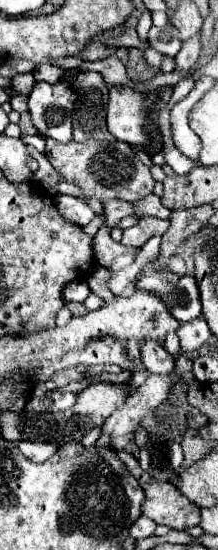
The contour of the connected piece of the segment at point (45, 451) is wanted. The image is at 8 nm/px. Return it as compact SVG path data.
M18 441L16 447L22 451L24 457L32 459L34 463L42 463L56 453L56 445L52 443L34 443L34 441Z

